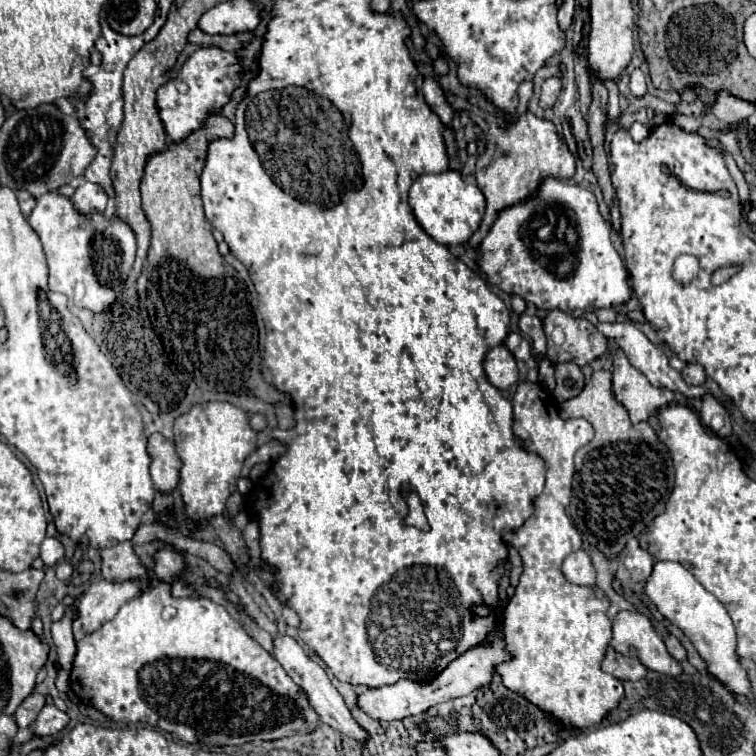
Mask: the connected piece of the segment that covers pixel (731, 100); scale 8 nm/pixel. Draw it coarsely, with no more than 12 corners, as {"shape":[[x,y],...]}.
{"shape":[[719,90],[705,106],[703,126],[737,128],[755,104]]}

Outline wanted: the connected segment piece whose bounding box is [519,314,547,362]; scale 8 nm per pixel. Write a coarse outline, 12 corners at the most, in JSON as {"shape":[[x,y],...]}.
{"shape":[[539,316],[519,318],[519,328],[533,340],[535,360],[545,358],[545,334]]}

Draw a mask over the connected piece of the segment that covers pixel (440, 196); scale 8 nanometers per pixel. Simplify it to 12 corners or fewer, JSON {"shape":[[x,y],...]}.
{"shape":[[461,174],[419,176],[409,206],[439,244],[479,228],[485,198]]}

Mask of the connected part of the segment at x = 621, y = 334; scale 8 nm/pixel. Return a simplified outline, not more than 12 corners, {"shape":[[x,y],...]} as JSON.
{"shape":[[601,322],[597,328],[625,352],[653,386],[701,398],[669,358],[633,322]]}

